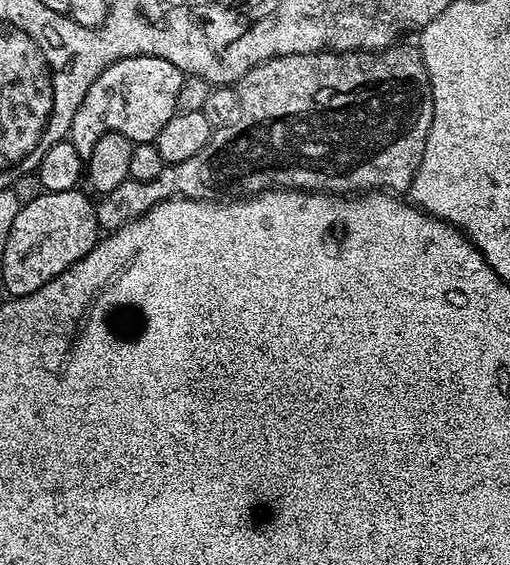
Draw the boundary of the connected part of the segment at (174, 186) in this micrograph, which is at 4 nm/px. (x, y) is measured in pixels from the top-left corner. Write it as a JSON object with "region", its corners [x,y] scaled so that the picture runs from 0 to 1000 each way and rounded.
{"region":[[[771,81],[751,87],[741,92],[704,90],[694,92],[610,92],[608,96],[576,96],[575,99],[547,99],[535,106],[514,110],[506,117],[498,117],[498,124],[490,124],[482,133],[467,143],[461,150],[467,173],[475,181],[475,209],[467,209],[467,216],[459,216],[459,223],[443,223],[441,227],[422,228],[412,244],[412,251],[404,251],[404,258],[396,258],[396,265],[388,265],[388,273],[380,273],[380,280],[365,280],[365,287],[349,287],[347,290],[324,290],[318,308],[310,308],[302,315],[294,315],[294,322],[271,322],[269,319],[249,319],[237,322],[225,336],[202,342],[186,356],[188,365],[188,391],[196,396],[198,405],[206,412],[229,411],[239,400],[247,400],[255,393],[263,393],[271,386],[278,386],[278,379],[286,379],[302,365],[310,365],[327,354],[398,354],[402,358],[424,358],[433,350],[471,350],[490,349],[502,345],[506,340],[524,340],[527,336],[578,336],[584,340],[631,340],[637,343],[720,343],[731,336],[751,336],[763,343],[792,343],[802,338],[812,322],[812,308],[820,308],[820,294],[827,287],[827,273],[835,265],[835,244],[843,237],[843,223],[847,221],[847,154],[839,143],[839,126],[831,115],[831,104],[824,101],[822,83],[808,81],[808,85],[784,85],[786,81]]]}

